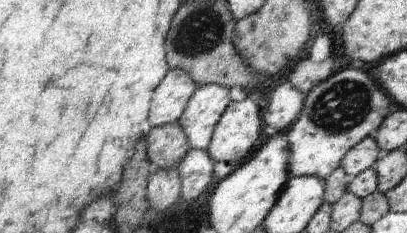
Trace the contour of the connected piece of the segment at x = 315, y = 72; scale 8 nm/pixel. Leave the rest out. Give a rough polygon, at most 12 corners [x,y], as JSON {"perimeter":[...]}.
{"perimeter":[[334,59],[314,63],[298,61],[288,75],[304,97],[326,81],[334,69]]}

